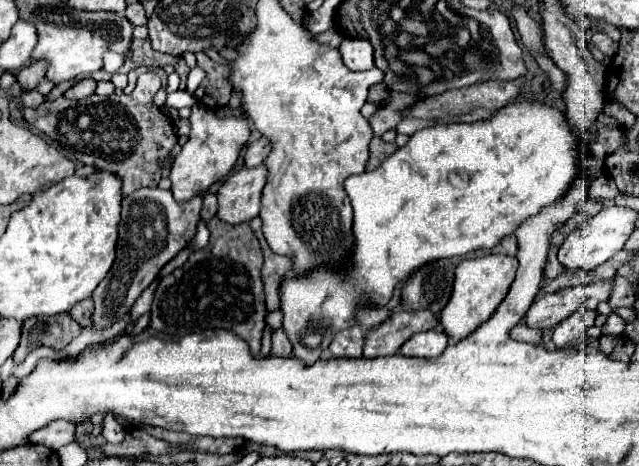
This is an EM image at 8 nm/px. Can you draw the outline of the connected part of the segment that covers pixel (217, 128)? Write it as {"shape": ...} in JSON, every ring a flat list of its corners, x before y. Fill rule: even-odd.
{"shape":[[192,106,192,114,188,120,190,120,188,142,176,156,170,172,172,194,176,202,186,202,196,194,206,192,214,182,224,178,234,168,240,150,246,146,250,138,250,124,246,118,236,118,236,116,218,118,212,110,206,110,202,106]]}

